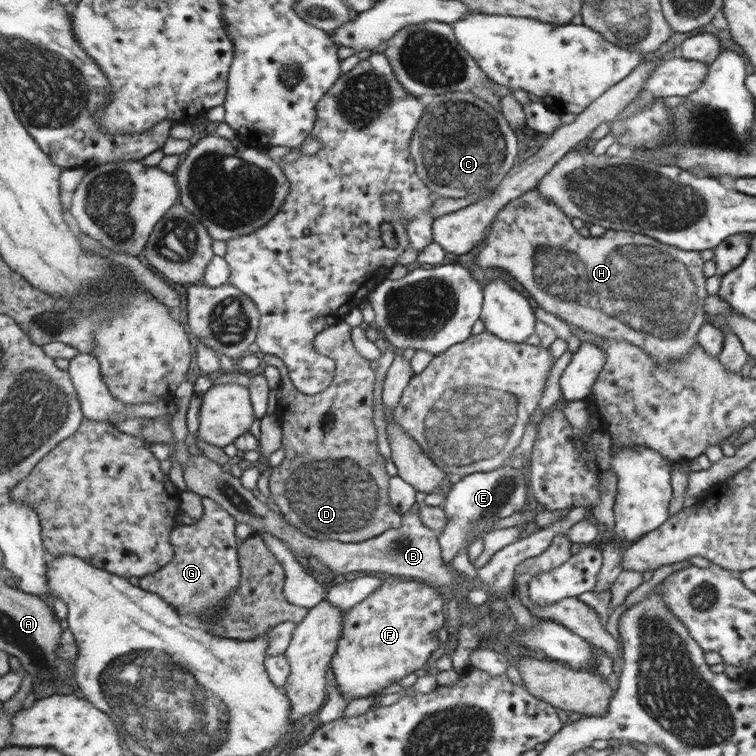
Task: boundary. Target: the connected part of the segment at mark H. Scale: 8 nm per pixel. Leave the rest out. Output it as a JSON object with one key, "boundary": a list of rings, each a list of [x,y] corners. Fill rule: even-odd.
{"boundary":[[[533,189],[528,191],[525,195],[518,196],[509,203],[505,204],[505,207],[501,209],[500,213],[493,220],[493,225],[489,229],[489,236],[486,236],[485,245],[480,247],[478,254],[475,255],[475,264],[481,266],[481,268],[501,268],[505,270],[507,274],[510,274],[527,292],[532,296],[535,302],[547,310],[549,313],[558,316],[568,324],[579,326],[586,330],[586,332],[593,332],[601,334],[601,336],[609,336],[609,338],[625,338],[629,340],[631,344],[641,344],[641,348],[645,348],[645,352],[648,352],[652,358],[656,358],[656,364],[664,364],[668,366],[671,361],[677,361],[681,357],[685,357],[689,353],[692,344],[695,341],[696,332],[698,328],[703,324],[703,306],[704,300],[707,296],[705,291],[705,277],[701,271],[702,260],[699,256],[699,251],[686,251],[685,249],[678,249],[663,244],[661,241],[655,240],[653,237],[643,236],[638,232],[629,232],[624,230],[606,229],[601,236],[583,238],[577,234],[577,230],[569,224],[570,218],[564,215],[556,204],[545,198],[539,191]]]}

